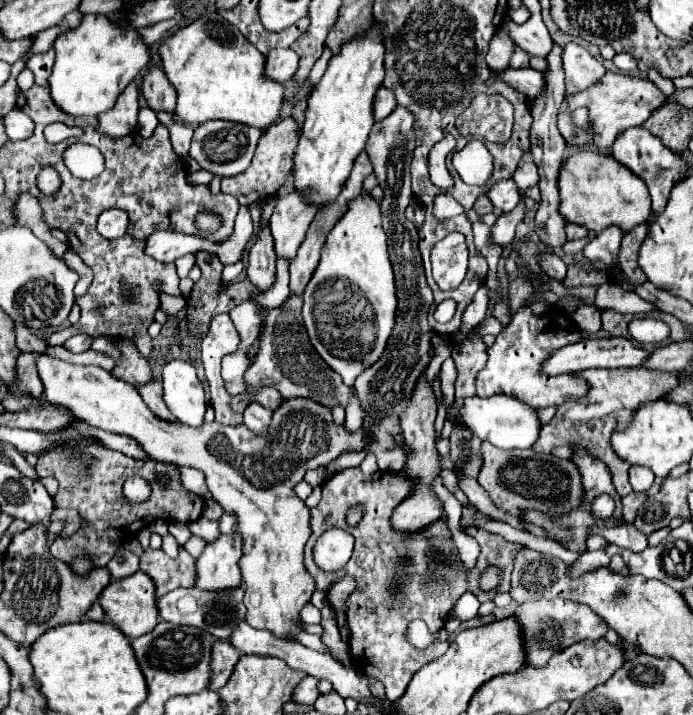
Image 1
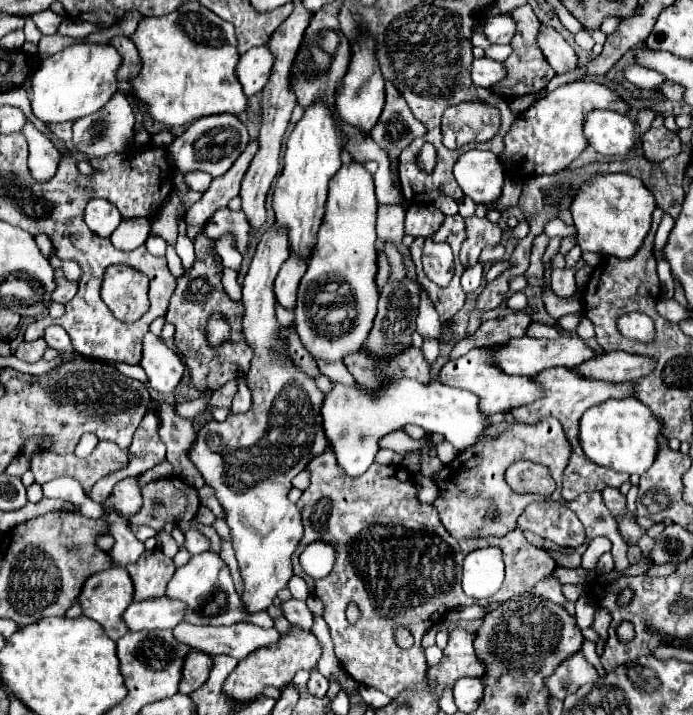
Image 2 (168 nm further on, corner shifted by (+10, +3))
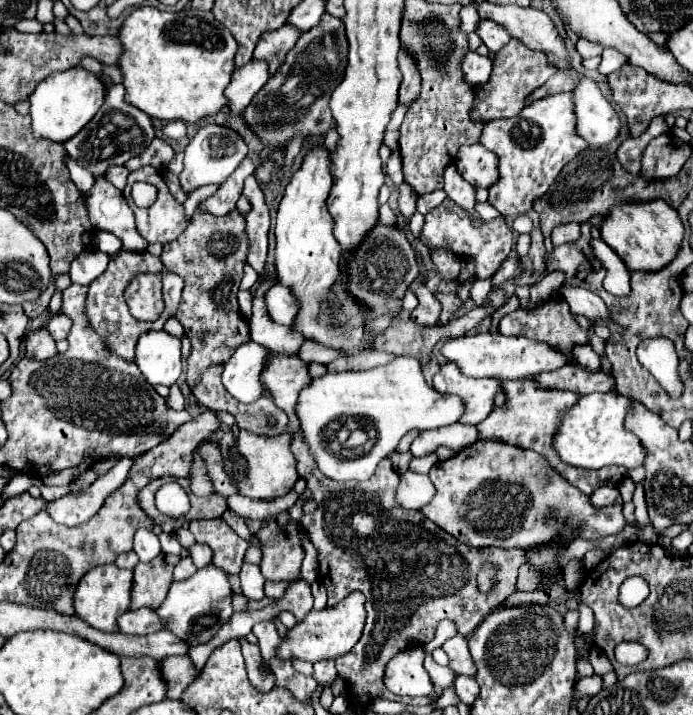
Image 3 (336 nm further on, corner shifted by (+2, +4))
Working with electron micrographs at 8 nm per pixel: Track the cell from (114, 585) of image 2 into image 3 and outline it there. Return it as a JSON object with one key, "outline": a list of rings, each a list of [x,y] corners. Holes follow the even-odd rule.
{"outline":[[[100,565],[94,567],[92,573],[86,573],[78,583],[74,593],[74,609],[80,619],[84,619],[90,627],[104,633],[118,633],[116,619],[126,609],[130,609],[130,589],[132,589],[132,571],[120,569],[116,565]]]}

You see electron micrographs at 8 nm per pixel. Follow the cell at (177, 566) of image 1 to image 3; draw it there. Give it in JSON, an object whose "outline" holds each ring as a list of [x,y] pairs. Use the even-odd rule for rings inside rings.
{"outline":[[[160,553],[150,563],[138,563],[134,567],[134,585],[132,585],[132,605],[130,609],[138,607],[152,607],[158,609],[168,595],[168,589],[174,581],[172,571],[180,561],[178,555]]]}

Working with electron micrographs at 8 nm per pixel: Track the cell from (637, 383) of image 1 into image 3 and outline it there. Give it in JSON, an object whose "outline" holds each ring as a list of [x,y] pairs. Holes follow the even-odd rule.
{"outline":[[[518,379],[518,381],[504,381],[506,385],[506,407],[504,409],[494,409],[494,413],[490,413],[490,417],[486,417],[486,421],[482,421],[478,425],[480,431],[480,439],[502,439],[508,441],[512,445],[524,447],[524,449],[532,449],[536,453],[546,455],[546,459],[550,461],[550,465],[554,469],[560,471],[562,477],[566,477],[568,481],[572,481],[570,485],[574,485],[576,489],[580,489],[586,495],[592,495],[594,489],[598,489],[600,485],[618,485],[616,481],[620,481],[626,475],[626,469],[602,469],[602,483],[600,483],[600,471],[594,469],[578,469],[572,467],[568,463],[564,463],[552,441],[554,435],[558,433],[558,425],[564,417],[564,413],[568,413],[578,401],[580,401],[580,393],[572,393],[572,391],[560,391],[560,389],[542,389],[536,385],[534,379]]]}

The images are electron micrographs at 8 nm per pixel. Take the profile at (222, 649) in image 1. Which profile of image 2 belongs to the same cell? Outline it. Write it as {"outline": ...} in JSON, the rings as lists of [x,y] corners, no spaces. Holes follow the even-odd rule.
{"outline":[[[190,650],[190,654],[186,654],[186,664],[182,666],[182,682],[178,686],[180,694],[190,694],[206,682],[212,666],[210,660],[212,656],[198,650]]]}

